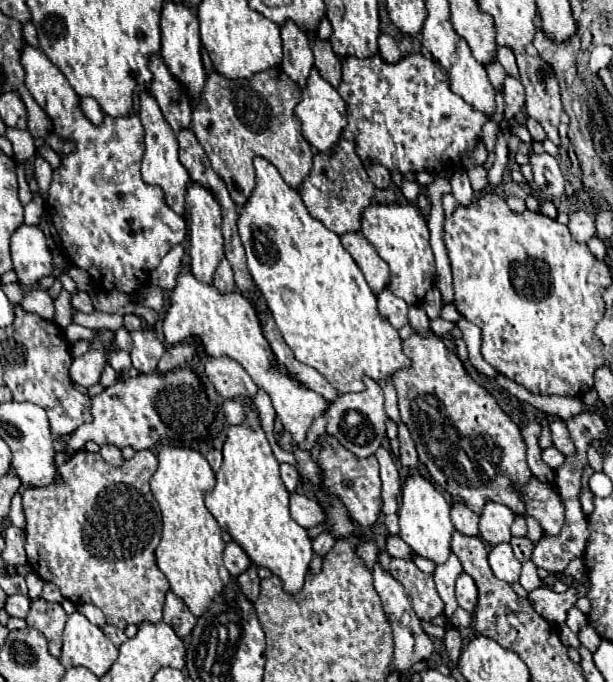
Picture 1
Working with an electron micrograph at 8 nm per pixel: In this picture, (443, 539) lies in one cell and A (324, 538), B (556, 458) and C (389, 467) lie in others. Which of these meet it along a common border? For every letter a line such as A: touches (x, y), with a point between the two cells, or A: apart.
A: apart
B: apart
C: touches (398, 508)

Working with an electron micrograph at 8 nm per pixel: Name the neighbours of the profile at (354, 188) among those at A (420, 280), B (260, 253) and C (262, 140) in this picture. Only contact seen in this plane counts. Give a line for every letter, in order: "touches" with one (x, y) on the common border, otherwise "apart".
A: touches (362, 216)
B: touches (316, 217)
C: touches (308, 172)

